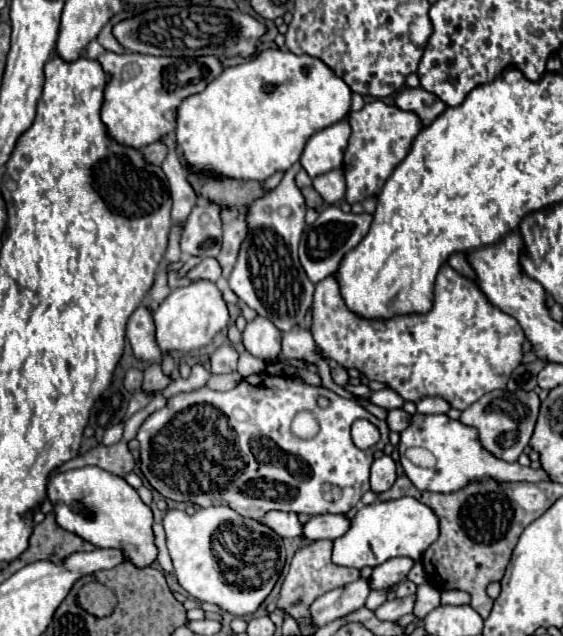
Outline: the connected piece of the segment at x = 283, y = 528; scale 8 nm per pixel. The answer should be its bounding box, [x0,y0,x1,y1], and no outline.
[260,511,302,537]

